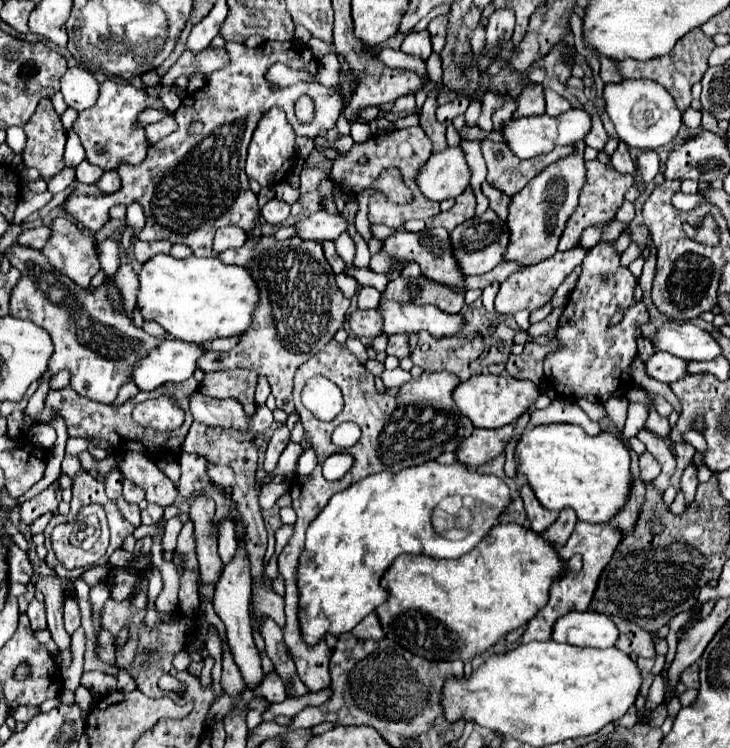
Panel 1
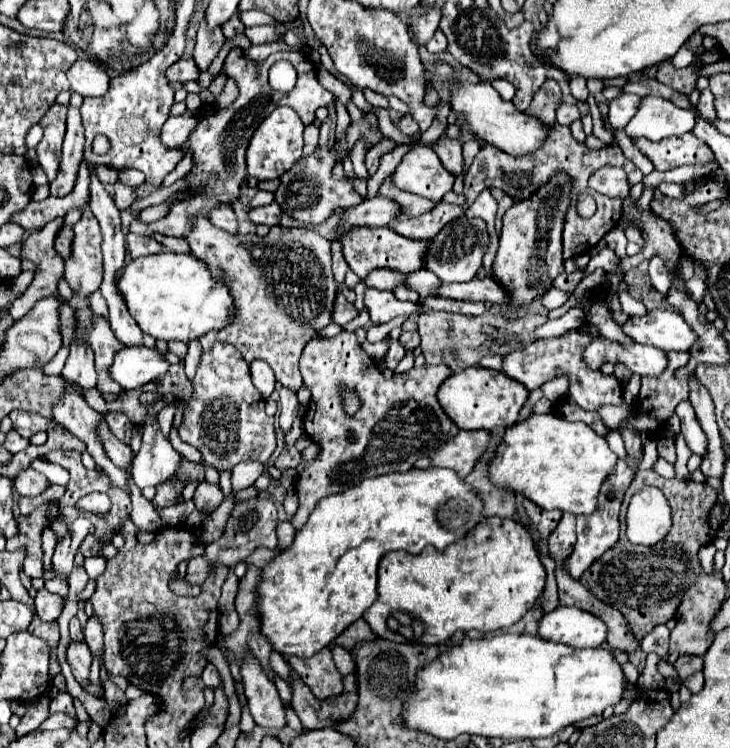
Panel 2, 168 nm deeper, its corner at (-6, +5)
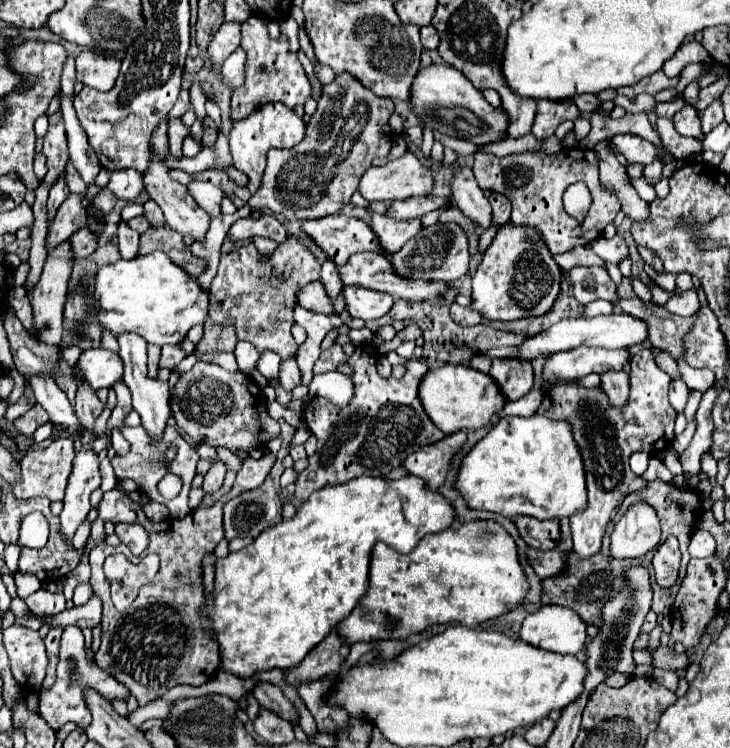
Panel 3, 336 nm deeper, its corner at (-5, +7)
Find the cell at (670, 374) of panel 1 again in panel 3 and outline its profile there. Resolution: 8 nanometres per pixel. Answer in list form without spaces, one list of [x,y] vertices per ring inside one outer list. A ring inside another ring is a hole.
[[[576,347],[550,355],[544,367],[544,381],[548,379],[578,379],[590,373],[622,371],[630,363],[632,353],[628,347],[602,349],[602,347]]]

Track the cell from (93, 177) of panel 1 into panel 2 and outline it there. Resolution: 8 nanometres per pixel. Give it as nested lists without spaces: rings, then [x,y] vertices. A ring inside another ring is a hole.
[[[97,165],[97,173],[99,173],[101,183],[115,183],[119,179],[119,173],[111,167],[105,167],[105,165]]]

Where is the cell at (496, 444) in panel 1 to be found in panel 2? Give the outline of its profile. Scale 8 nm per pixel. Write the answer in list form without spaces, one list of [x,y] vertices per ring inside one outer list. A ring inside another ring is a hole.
[[[459,431],[455,439],[447,441],[439,451],[431,453],[433,467],[449,467],[457,471],[459,479],[465,479],[479,455],[489,445],[489,433],[487,431]]]

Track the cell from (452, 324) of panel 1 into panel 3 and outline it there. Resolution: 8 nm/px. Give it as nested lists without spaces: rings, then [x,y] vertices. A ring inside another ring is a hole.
[[[344,287],[342,289],[346,297],[346,305],[352,317],[360,317],[364,321],[380,319],[392,309],[394,299],[388,293],[372,291],[366,287]]]

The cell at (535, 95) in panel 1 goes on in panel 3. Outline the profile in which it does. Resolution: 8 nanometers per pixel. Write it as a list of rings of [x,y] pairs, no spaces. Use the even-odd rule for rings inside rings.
[[[540,99],[538,111],[536,111],[536,119],[532,125],[532,135],[538,140],[543,140],[550,135],[554,135],[558,123],[562,119],[575,120],[580,116],[580,112],[576,106],[570,106],[566,110],[566,103],[573,103],[572,99],[564,99],[564,101],[548,101],[548,99]],[[560,113],[560,115],[556,115]]]

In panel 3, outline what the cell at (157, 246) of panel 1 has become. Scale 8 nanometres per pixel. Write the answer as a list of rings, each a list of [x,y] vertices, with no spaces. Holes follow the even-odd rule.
[[[124,221],[118,227],[118,241],[120,241],[120,255],[122,259],[132,259],[138,255],[140,247],[140,235],[132,231]]]

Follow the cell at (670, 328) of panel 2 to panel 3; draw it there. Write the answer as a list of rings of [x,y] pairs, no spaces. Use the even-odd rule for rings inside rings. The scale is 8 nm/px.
[[[620,313],[620,315],[608,315],[608,317],[592,317],[592,319],[564,319],[536,335],[532,335],[530,339],[526,339],[526,343],[520,345],[520,359],[532,361],[534,357],[540,357],[544,353],[554,355],[566,349],[574,349],[580,345],[598,345],[604,349],[620,349],[620,347],[632,347],[632,345],[642,345],[644,341],[648,341],[648,323],[628,315],[628,313]]]

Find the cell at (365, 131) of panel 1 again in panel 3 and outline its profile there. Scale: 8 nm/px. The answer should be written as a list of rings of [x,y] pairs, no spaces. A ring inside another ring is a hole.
[[[406,151],[402,157],[388,162],[384,166],[374,166],[368,169],[358,185],[358,191],[366,201],[394,201],[394,199],[408,199],[416,195],[430,195],[434,189],[434,173],[430,165],[420,161],[412,151]]]

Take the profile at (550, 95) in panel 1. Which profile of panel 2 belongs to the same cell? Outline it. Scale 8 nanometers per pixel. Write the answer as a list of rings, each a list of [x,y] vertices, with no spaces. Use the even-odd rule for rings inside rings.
[[[561,103],[561,107],[557,109],[557,123],[561,125],[571,125],[575,119],[579,119],[579,109],[577,105],[569,105],[569,103]]]

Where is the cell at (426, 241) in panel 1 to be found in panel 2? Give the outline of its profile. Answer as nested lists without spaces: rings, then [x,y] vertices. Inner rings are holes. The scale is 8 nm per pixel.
[[[355,227],[345,231],[339,237],[343,247],[343,257],[351,271],[357,273],[359,279],[365,279],[373,269],[393,269],[399,273],[411,273],[423,267],[423,255],[427,251],[429,241],[413,241],[397,235],[389,227]]]

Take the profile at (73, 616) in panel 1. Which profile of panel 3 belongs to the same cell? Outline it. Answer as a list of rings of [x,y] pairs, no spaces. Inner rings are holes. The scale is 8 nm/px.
[[[68,625],[64,627],[64,633],[62,633],[62,641],[60,641],[60,661],[58,661],[58,677],[56,677],[56,683],[52,685],[52,689],[48,691],[40,691],[40,715],[50,723],[50,727],[54,727],[56,731],[68,723],[68,721],[74,721],[78,723],[82,729],[86,729],[90,725],[90,711],[84,703],[84,697],[82,697],[82,689],[84,687],[94,687],[96,691],[100,691],[108,701],[110,699],[128,699],[128,689],[114,681],[114,677],[110,677],[110,683],[108,683],[108,675],[110,673],[102,673],[100,667],[96,667],[88,657],[86,657],[86,651],[84,651],[84,635],[82,631],[76,627],[76,625]]]

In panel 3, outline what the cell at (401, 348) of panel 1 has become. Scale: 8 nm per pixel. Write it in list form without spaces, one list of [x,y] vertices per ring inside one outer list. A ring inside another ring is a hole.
[[[410,323],[410,325],[404,327],[400,333],[396,333],[396,339],[394,339],[394,341],[416,341],[420,335],[422,335],[422,331],[418,329],[418,325]]]

